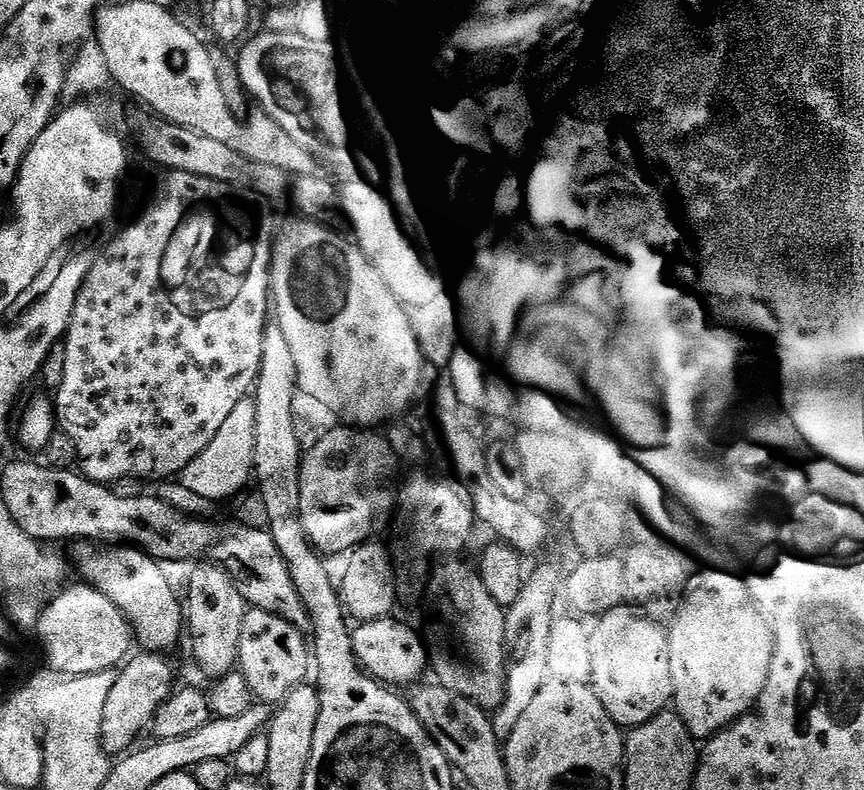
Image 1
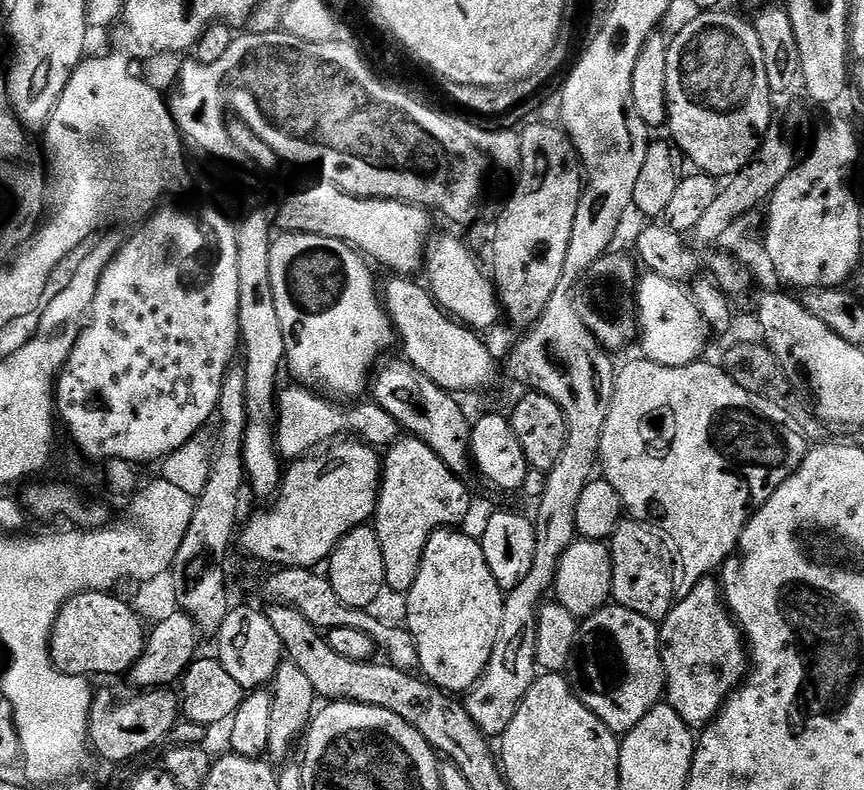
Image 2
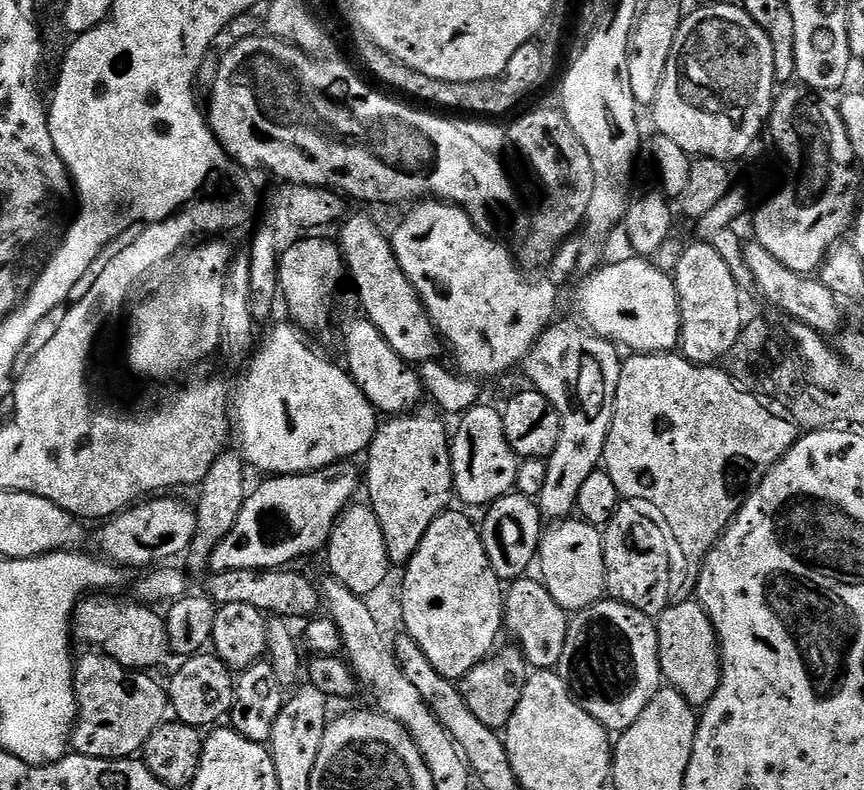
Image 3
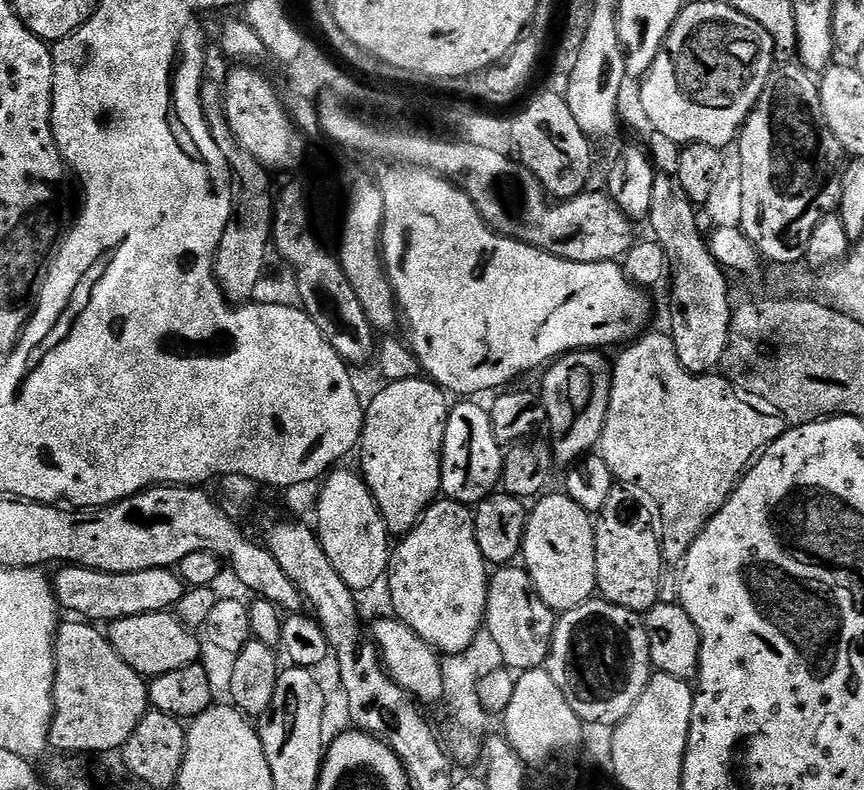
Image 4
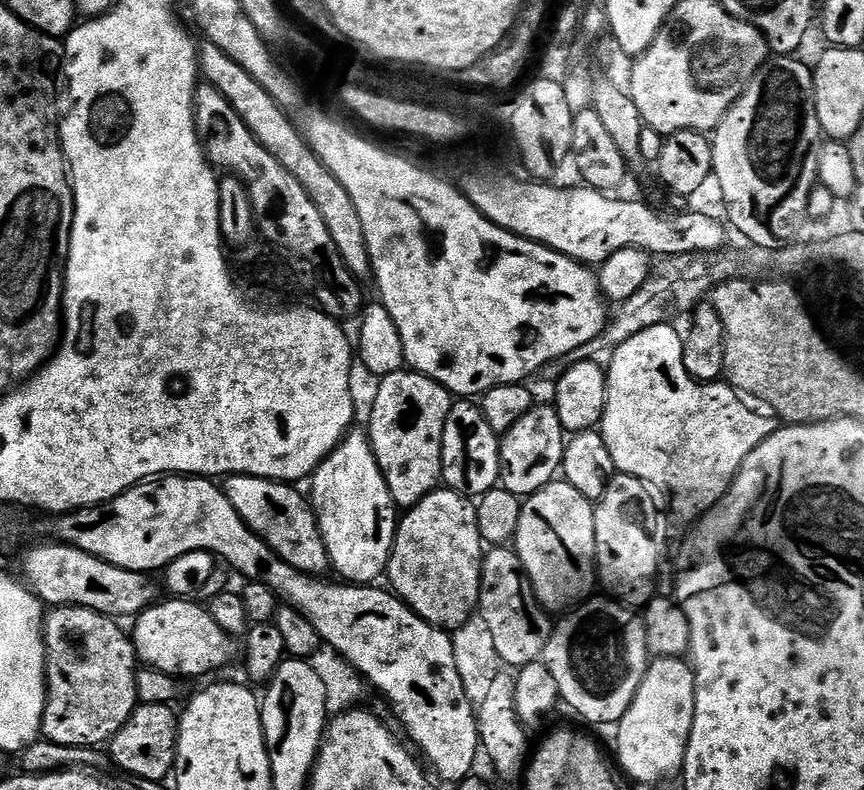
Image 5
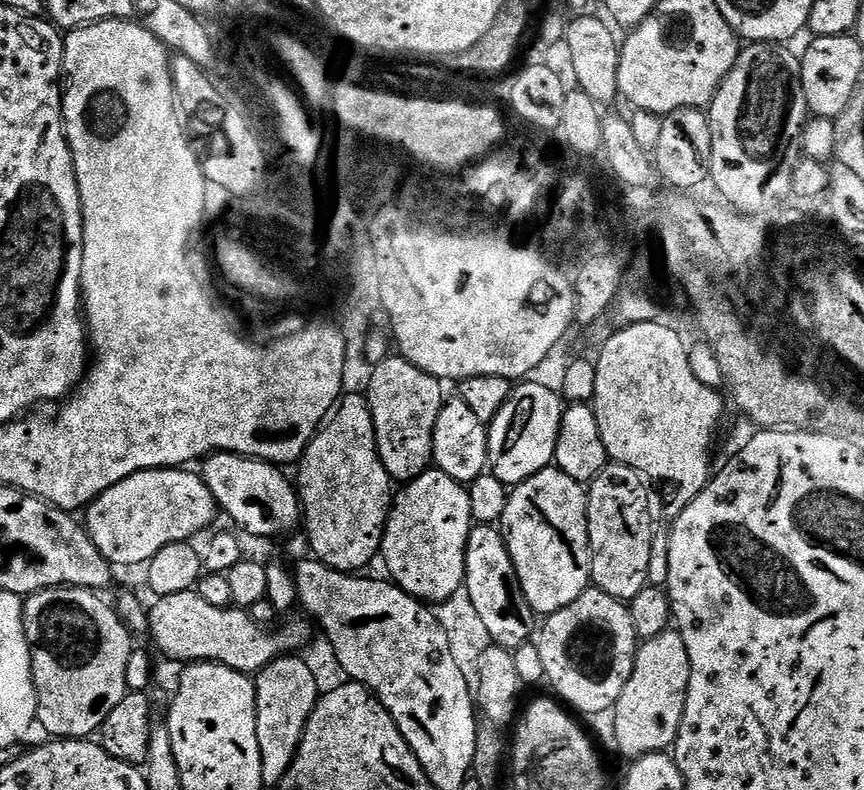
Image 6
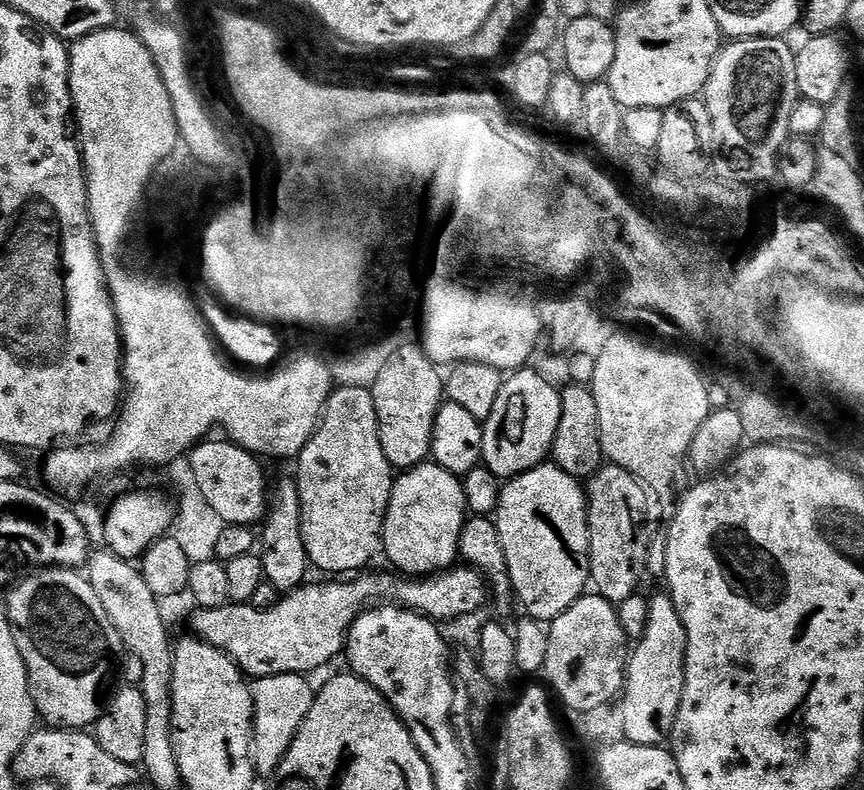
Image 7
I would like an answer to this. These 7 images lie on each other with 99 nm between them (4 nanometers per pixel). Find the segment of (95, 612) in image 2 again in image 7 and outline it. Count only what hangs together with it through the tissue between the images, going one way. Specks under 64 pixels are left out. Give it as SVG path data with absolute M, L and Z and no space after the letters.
M453 566L442 572L433 572L431 576L419 578L388 572L376 572L373 576L356 574L351 578L328 578L325 579L328 580L325 584L305 582L293 592L281 595L272 608L254 608L248 602L229 602L220 608L197 607L192 616L192 628L196 631L193 633L206 643L213 644L219 652L228 655L240 667L241 672L249 677L259 678L283 672L312 674L310 672L315 668L330 663L339 652L341 655L345 651L348 629L353 621L365 611L366 606L375 605L381 598L394 598L395 603L401 607L413 609L437 622L452 620L455 616L462 618L467 614L479 613L479 608L490 600L490 585L484 573L471 566Z

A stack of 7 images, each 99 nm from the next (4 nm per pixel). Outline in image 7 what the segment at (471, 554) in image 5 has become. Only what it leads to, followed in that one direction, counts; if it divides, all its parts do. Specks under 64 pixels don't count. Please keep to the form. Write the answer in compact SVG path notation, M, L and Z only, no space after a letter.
M425 462L423 464L416 465L415 468L410 468L401 471L399 475L392 481L392 493L390 494L390 502L388 503L388 509L384 515L384 534L382 537L382 552L383 555L388 555L388 560L393 564L391 567L395 569L397 573L405 574L410 578L419 578L422 576L431 576L433 572L442 572L446 568L453 567L457 563L460 556L460 535L462 534L462 526L466 519L466 505L464 496L464 485L461 477L455 476L452 472L447 472L441 464L435 462Z

